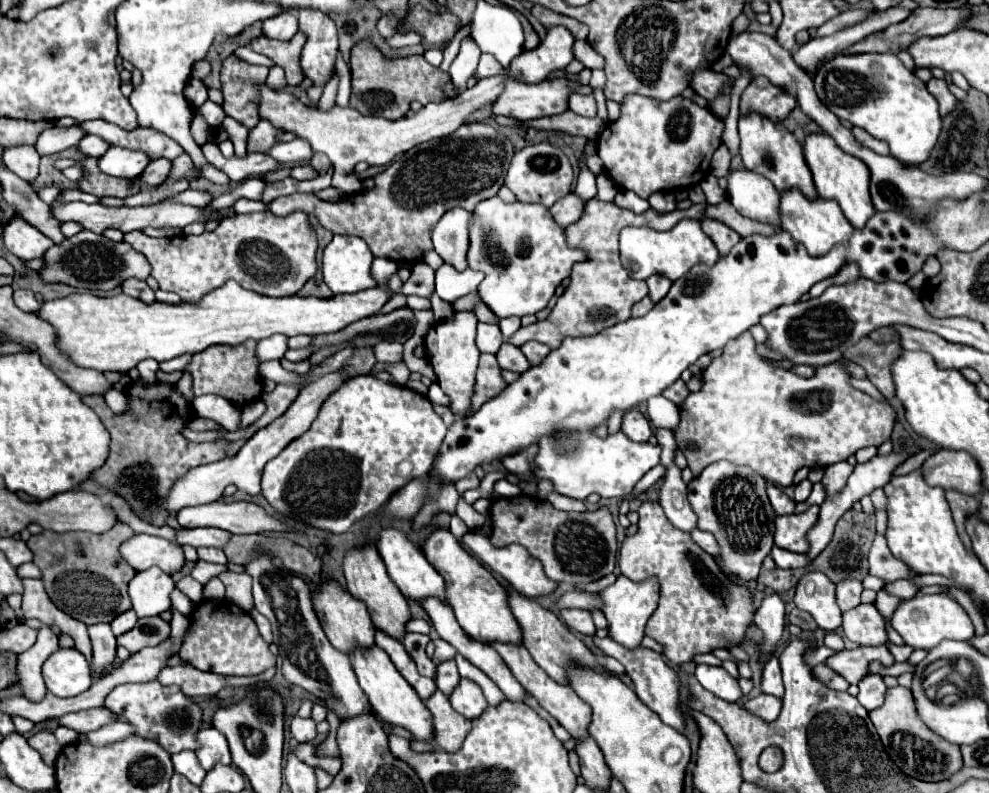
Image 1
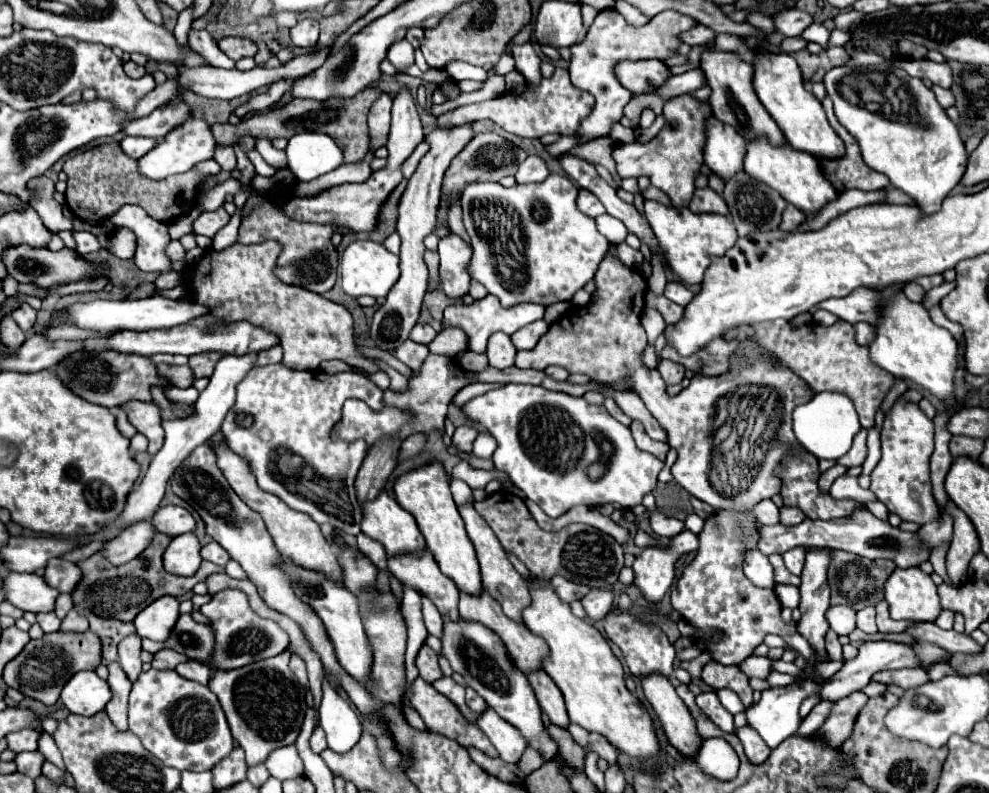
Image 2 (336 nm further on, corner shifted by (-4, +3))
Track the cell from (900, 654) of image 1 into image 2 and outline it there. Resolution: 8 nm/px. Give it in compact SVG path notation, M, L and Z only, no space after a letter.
M937 663L937 665L933 665L931 669L925 669L925 671L927 671L929 679L941 679L941 677L945 677L949 673L955 673L947 663Z

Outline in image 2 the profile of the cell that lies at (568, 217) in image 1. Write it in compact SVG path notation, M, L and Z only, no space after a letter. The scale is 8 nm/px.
M579 189L577 207L579 207L585 215L589 215L589 217L599 217L601 213L605 213L605 207L601 205L601 201L599 201L593 193L589 193L589 191L585 191L585 189Z

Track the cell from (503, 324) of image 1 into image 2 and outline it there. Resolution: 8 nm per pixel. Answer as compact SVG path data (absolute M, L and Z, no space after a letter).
M533 321L533 323L529 323L529 325L525 325L525 327L521 327L519 331L515 331L513 335L511 335L511 339L513 339L513 345L517 347L517 349L533 349L535 345L537 345L537 341L539 341L539 337L545 333L545 329L547 329L549 325L545 323L545 321Z

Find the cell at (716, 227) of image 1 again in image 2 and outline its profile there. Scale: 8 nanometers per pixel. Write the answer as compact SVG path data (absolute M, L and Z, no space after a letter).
M697 189L691 203L689 203L689 209L693 213L717 213L717 215L723 215L723 217L729 217L729 209L727 209L727 203L721 195L717 195L713 189Z

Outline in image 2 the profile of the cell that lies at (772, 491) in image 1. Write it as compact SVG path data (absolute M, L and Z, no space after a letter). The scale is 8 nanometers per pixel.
M771 499L759 501L753 511L757 513L757 519L763 525L777 525L779 523L779 509L777 509L777 505Z

